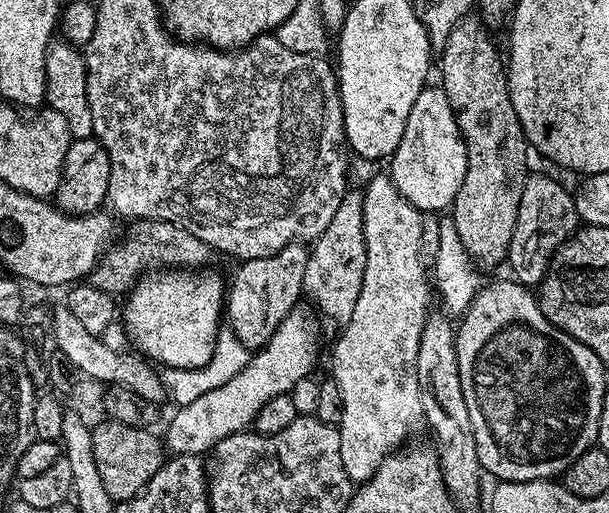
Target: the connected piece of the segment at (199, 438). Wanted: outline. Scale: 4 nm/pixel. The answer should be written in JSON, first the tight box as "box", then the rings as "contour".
{"box":[163,309,317,456],"contour":[[[294,309],[275,329],[271,341],[260,351],[249,356],[249,363],[238,375],[231,377],[221,387],[195,397],[195,401],[178,406],[169,428],[163,434],[163,447],[173,455],[204,456],[216,443],[228,435],[236,435],[248,428],[257,416],[257,410],[271,397],[290,394],[296,383],[301,383],[317,363],[317,347],[309,332],[309,319]]]}

